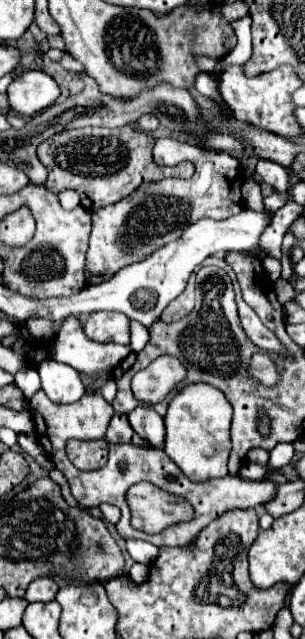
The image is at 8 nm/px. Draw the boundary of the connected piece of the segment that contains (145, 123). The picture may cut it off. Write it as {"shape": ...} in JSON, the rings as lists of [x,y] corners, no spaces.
{"shape":[[[145,114],[143,117],[139,117],[139,121],[135,123],[139,131],[145,131],[145,133],[151,133],[157,129],[157,119],[153,114]]]}

